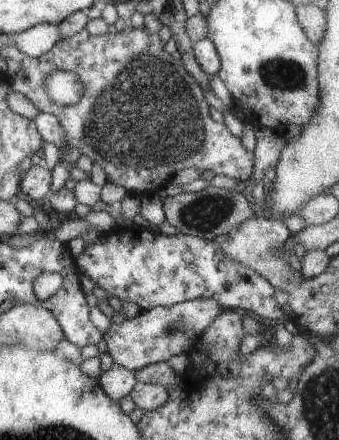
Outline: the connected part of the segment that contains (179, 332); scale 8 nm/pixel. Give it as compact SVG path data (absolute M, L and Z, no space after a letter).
M192 299L171 307L154 307L141 310L139 316L123 323L112 323L103 339L113 362L132 372L159 362L166 362L176 354L190 353L202 331L212 324L223 308L212 299Z

